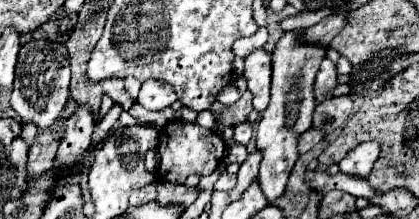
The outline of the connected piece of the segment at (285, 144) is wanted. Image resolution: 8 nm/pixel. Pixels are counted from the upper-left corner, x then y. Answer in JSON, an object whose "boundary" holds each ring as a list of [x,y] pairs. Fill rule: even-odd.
{"boundary":[[[288,30],[276,42],[276,48],[272,52],[272,96],[256,128],[256,144],[258,148],[264,148],[258,182],[268,202],[284,194],[292,166],[298,160],[296,140],[302,132],[310,128],[312,112],[316,106],[314,78],[320,68],[320,62],[326,58],[324,46],[302,46],[302,42],[298,42],[298,34],[302,34],[302,30]]]}

